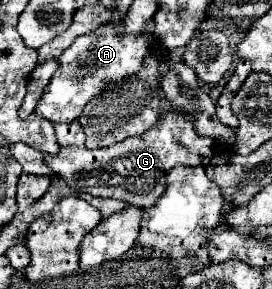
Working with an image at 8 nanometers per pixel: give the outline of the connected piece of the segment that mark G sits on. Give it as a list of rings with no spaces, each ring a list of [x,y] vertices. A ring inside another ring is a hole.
[[[168,111],[160,121],[138,137],[124,139],[114,147],[86,149],[62,147],[58,155],[46,155],[48,167],[58,173],[76,193],[112,197],[136,207],[152,207],[166,189],[166,175],[176,165],[204,165],[214,155],[214,141],[198,137],[192,121],[180,111]]]

